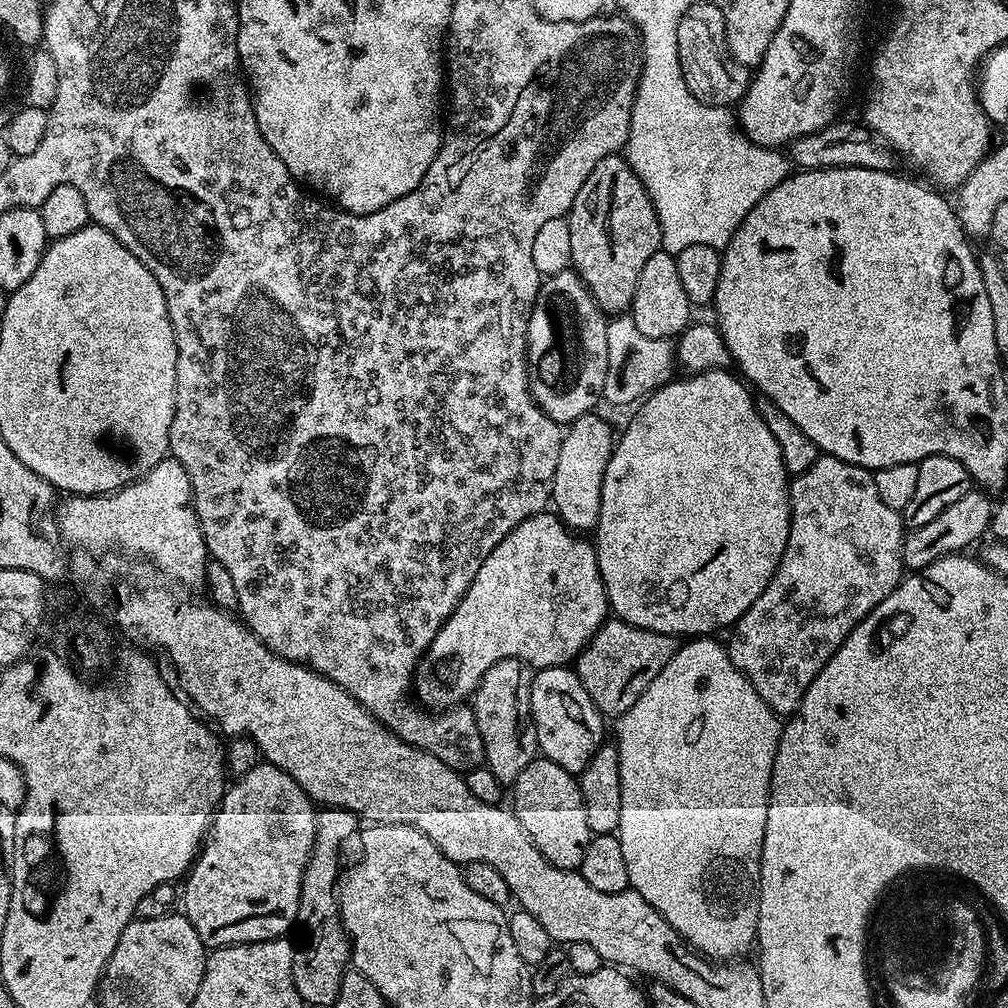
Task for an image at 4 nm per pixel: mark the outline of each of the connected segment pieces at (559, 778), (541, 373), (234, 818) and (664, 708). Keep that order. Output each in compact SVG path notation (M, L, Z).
M537 758L530 762L530 766L526 766L526 770L522 770L522 774L518 774L516 783L511 785L510 792L512 792L513 804L511 807L515 811L522 830L530 834L536 849L554 866L569 870L579 869L582 857L586 854L586 846L593 837L590 826L586 822L586 806L582 798L579 779L566 770L562 770L562 766L554 762Z
M574 270L547 277L536 289L536 301L528 310L528 390L553 424L567 426L600 404L606 386L607 328L609 317L596 304L582 278Z
M261 762L254 765L247 774L239 777L235 783L236 785L233 788L231 785L225 791L224 799L220 801L214 813L214 819L210 825L210 835L183 881L183 884L185 883L184 888L182 884L182 914L191 922L194 930L198 930L204 947L208 950L225 948L228 944L257 944L263 940L274 940L283 937L293 931L296 915L298 914L302 874L308 865L308 859L312 853L314 838L316 837L317 809L314 807L313 801L309 800L306 793L298 786L298 782L294 782L294 778L290 778L290 774L286 774L284 769L276 768L273 764L267 762Z
M692 638L681 643L674 658L646 686L644 693L626 710L626 714L615 721L616 737L614 743L620 759L620 777L622 778L622 818L618 835L622 842L622 855L626 857L626 871L630 873L631 891L642 894L680 937L688 943L689 948L713 962L732 962L756 942L758 926L758 906L760 905L760 863L762 862L762 842L766 834L766 810L770 794L770 778L774 766L774 754L778 750L780 730L782 727L777 713L754 690L752 683L738 671L734 662L728 657L727 647L716 638Z

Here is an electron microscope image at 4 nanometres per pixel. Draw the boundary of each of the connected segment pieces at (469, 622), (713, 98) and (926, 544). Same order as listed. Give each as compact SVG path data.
M555 511L536 512L488 552L478 574L472 576L470 586L457 599L456 609L433 635L426 661L436 680L420 680L417 684L415 681L415 699L428 710L452 708L464 699L467 701L486 670L503 660L523 660L536 670L571 665L609 616L608 595L598 570L593 541L567 528Z
M697 2L686 10L686 14L682 14L678 22L678 58L686 86L698 102L721 110L739 105L748 89L750 68L738 63L730 54L724 37L724 19L718 6L710 2Z
M969 489L965 495L938 514L925 526L913 528L906 535L901 548L901 561L909 571L920 571L944 556L957 555L989 531L994 504L991 497L981 489Z

